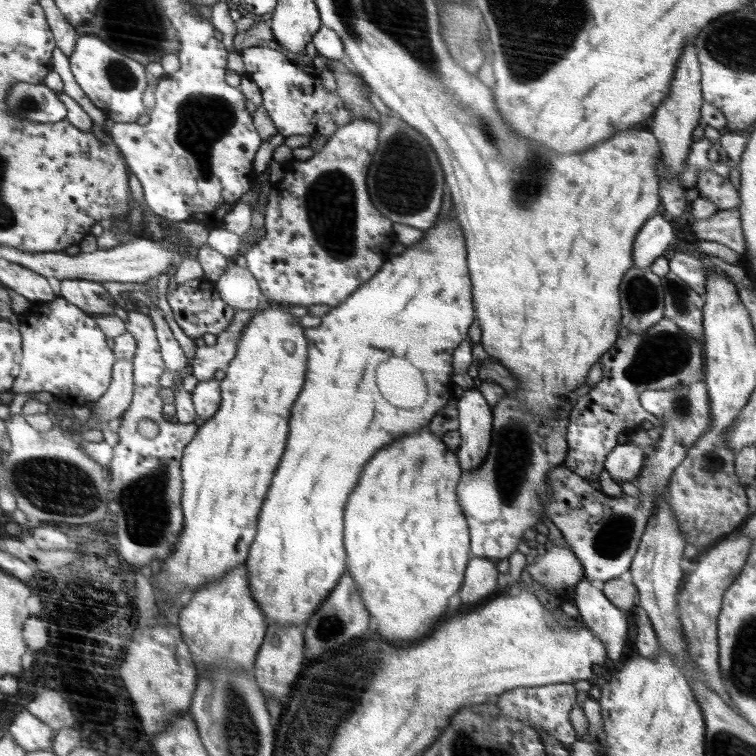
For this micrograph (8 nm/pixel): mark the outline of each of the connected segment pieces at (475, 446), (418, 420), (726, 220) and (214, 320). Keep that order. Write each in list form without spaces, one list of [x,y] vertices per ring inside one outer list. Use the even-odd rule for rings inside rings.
[[[478,385],[463,392],[457,403],[461,436],[457,457],[462,472],[470,472],[483,466],[490,449],[492,410],[486,404]]]
[[[455,212],[448,214],[446,218],[439,216],[437,223],[430,230],[424,231],[424,239],[406,246],[404,252],[400,254],[390,256],[385,261],[384,266],[381,270],[374,275],[368,283],[358,287],[345,303],[338,307],[332,308],[324,317],[321,318],[320,325],[314,328],[307,328],[304,332],[306,340],[308,340],[308,360],[306,366],[306,382],[304,382],[304,388],[298,394],[294,406],[292,406],[292,414],[290,414],[290,436],[287,438],[286,449],[284,454],[278,463],[278,468],[274,473],[270,488],[266,493],[266,498],[262,503],[260,514],[257,520],[257,533],[253,540],[254,548],[250,553],[250,564],[247,566],[249,574],[249,587],[251,590],[251,597],[258,603],[258,606],[263,610],[265,614],[265,623],[279,624],[280,626],[298,626],[298,624],[306,624],[308,620],[315,614],[315,611],[321,606],[327,596],[335,590],[335,587],[341,580],[345,568],[348,566],[348,553],[345,551],[343,543],[343,518],[346,503],[350,493],[354,490],[354,486],[358,484],[356,480],[360,478],[362,474],[362,468],[364,464],[384,446],[392,444],[392,440],[398,440],[400,436],[404,434],[414,434],[418,432],[420,428],[428,426],[428,422],[436,416],[438,410],[442,410],[448,400],[450,400],[450,394],[455,386],[454,381],[451,377],[453,376],[452,357],[455,348],[458,348],[464,340],[466,340],[466,334],[468,334],[468,328],[470,324],[474,322],[474,308],[472,308],[472,295],[470,292],[470,277],[468,274],[468,267],[466,266],[466,246],[464,246],[464,237],[460,232],[460,224],[457,221]],[[388,352],[390,356],[404,356],[406,360],[410,360],[416,368],[420,368],[422,376],[426,378],[426,384],[430,388],[428,392],[428,402],[422,406],[422,408],[414,408],[410,410],[412,414],[410,416],[396,416],[396,408],[392,404],[388,404],[382,394],[376,390],[376,384],[374,384],[374,368],[388,358]]]
[[[734,207],[730,210],[716,212],[710,218],[690,222],[689,228],[694,237],[700,241],[717,242],[734,252],[743,253],[746,249],[744,235],[742,235],[740,209]]]
[[[196,278],[188,282],[172,283],[167,292],[167,300],[172,308],[173,317],[177,325],[186,333],[186,336],[196,339],[203,334],[220,334],[229,328],[229,324],[236,318],[237,310],[221,299],[214,281]]]

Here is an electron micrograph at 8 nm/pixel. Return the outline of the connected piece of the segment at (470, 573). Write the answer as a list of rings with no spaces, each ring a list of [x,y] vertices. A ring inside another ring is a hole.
[[[474,557],[466,567],[465,586],[459,592],[458,600],[462,604],[482,602],[496,588],[496,566],[492,560]]]

